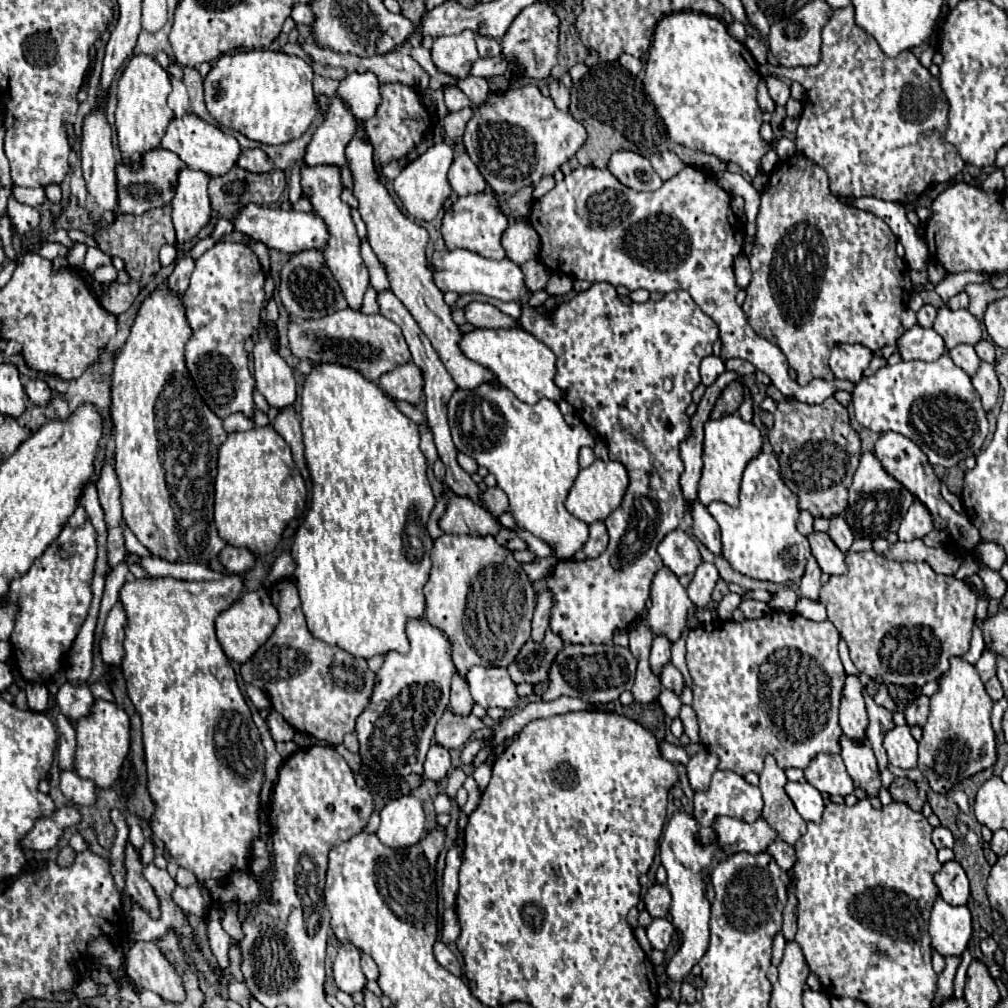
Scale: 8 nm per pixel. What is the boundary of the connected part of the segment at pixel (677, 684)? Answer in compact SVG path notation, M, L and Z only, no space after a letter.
M671 662L665 664L665 670L661 672L661 686L667 688L667 690L673 690L677 696L681 696L681 690L683 690L685 682L683 682L681 672Z

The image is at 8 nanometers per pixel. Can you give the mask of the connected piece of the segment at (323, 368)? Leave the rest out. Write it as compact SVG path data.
M315 364L313 372L307 376L305 386L303 386L303 396L301 396L301 428L303 428L303 440L305 440L305 460L311 476L311 508L305 516L305 522L299 526L293 546L291 546L291 556L295 562L295 572L293 580L301 598L301 608L307 618L307 626L313 632L315 638L337 646L345 652L349 652L355 658L373 658L377 654L387 654L391 650L399 654L409 652L409 640L405 636L405 624L409 618L423 618L425 614L425 596L423 596L423 586L429 580L429 570L431 570L431 546L433 540L427 532L427 520L429 514L435 506L435 496L431 492L429 480L427 480L427 462L423 458L423 452L419 448L419 428L415 422L411 422L407 416L403 416L397 406L391 402L391 398L375 384L365 380L357 370L349 370L347 366L337 366L337 364Z

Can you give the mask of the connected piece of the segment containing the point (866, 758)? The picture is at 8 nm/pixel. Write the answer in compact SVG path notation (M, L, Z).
M841 734L839 738L839 746L841 746L843 762L853 782L859 788L863 788L869 796L875 796L877 790L881 788L881 778L879 778L879 770L877 770L877 762L871 746L859 744L845 734Z

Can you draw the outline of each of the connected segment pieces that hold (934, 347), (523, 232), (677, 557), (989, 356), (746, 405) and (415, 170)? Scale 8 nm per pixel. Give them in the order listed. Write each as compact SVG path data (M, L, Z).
M915 324L897 338L897 352L905 362L907 360L933 362L945 352L945 346L941 342L941 336L933 328L923 328Z
M529 222L511 224L503 234L503 248L507 258L515 264L525 264L541 252L541 240Z
M681 528L669 532L659 548L657 548L663 564L673 570L677 576L683 574L693 574L697 570L697 566L703 562L697 544L693 542L691 536L687 536Z
M981 340L981 342L975 346L975 350L977 350L977 354L979 354L979 358L981 358L983 362L989 362L989 364L995 362L995 346L993 346L989 340Z
M744 385L744 401L738 410L741 418L746 422L751 422L753 419L753 402L748 388Z
M445 142L429 146L421 156L409 162L401 174L395 178L395 192L401 198L403 206L413 214L417 220L433 220L437 212L443 208L443 202L451 194L451 186L447 182L447 170L453 162L453 148Z

